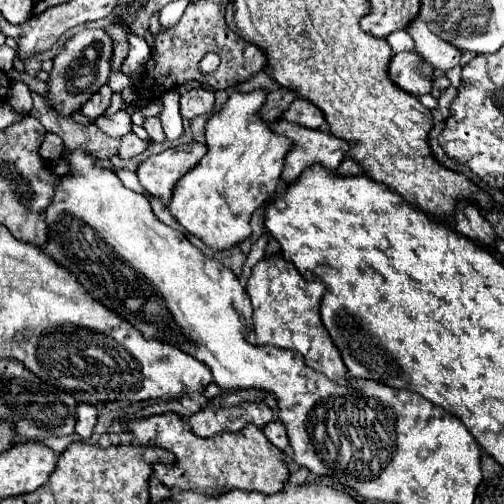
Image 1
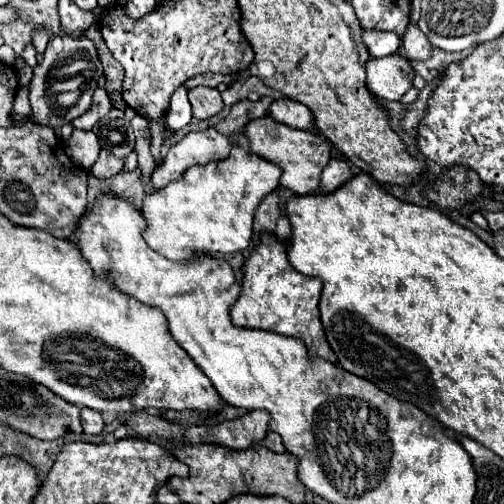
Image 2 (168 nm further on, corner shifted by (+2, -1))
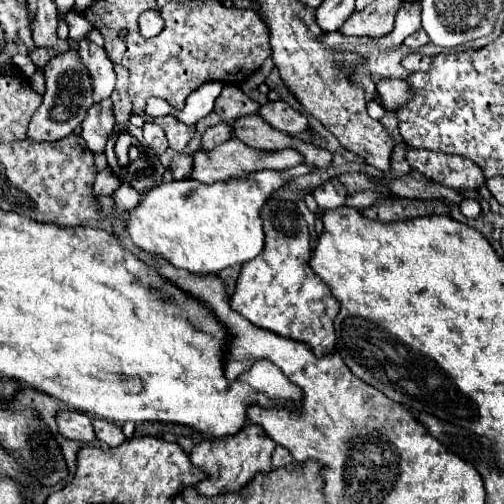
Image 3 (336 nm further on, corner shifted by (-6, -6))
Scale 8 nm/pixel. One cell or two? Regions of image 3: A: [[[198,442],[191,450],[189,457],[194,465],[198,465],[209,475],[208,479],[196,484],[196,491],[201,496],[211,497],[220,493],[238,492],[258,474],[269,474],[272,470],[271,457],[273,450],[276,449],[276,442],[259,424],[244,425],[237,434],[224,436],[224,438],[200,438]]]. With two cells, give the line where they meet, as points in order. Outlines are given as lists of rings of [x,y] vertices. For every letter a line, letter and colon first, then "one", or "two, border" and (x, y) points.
A: one

